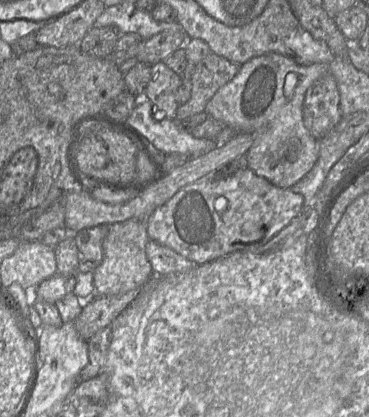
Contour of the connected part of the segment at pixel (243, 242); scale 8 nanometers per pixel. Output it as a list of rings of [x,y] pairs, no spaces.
[[[245,168],[224,179],[202,178],[180,189],[146,219],[150,240],[171,248],[198,265],[269,242],[300,213],[301,194],[279,188]]]

